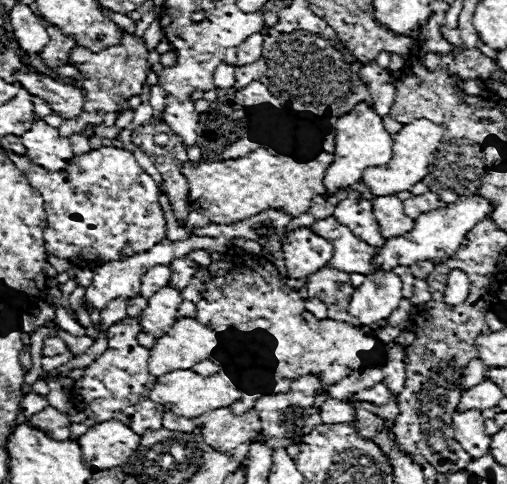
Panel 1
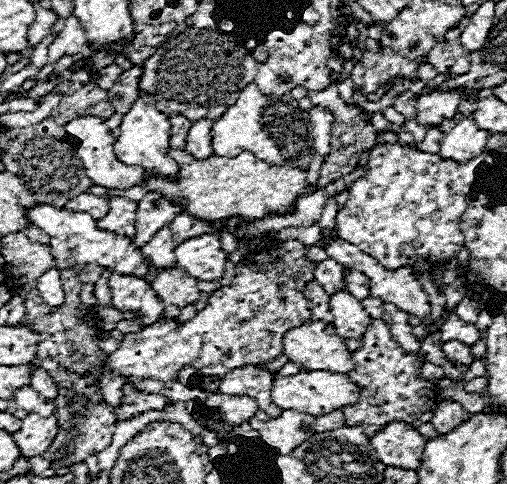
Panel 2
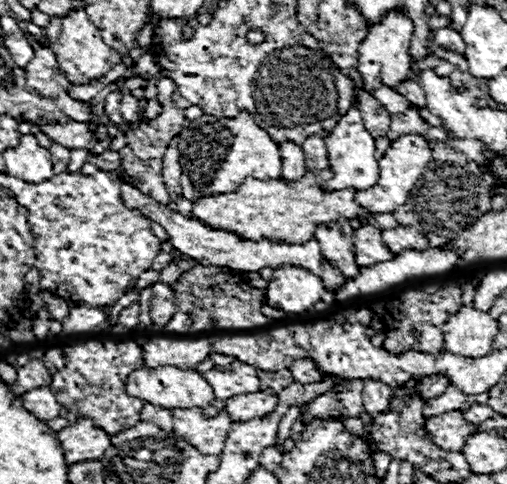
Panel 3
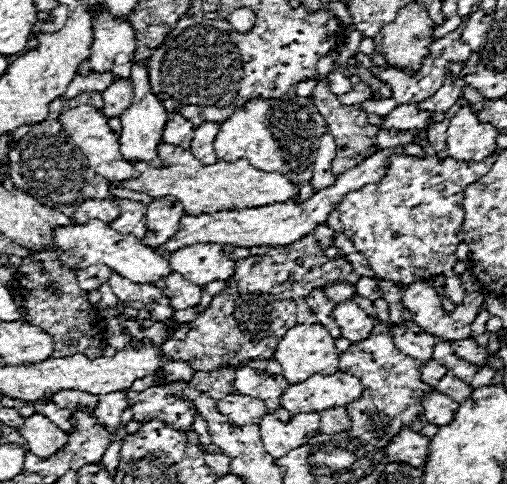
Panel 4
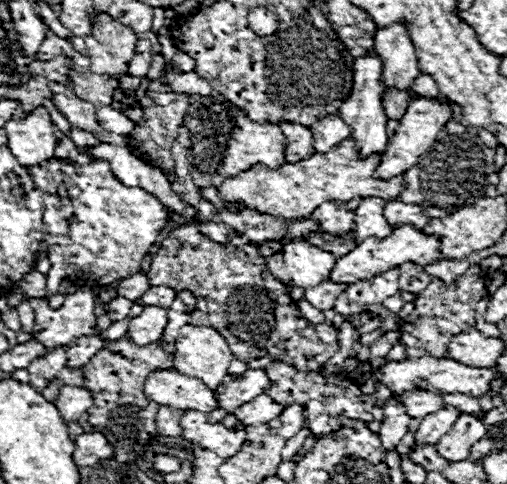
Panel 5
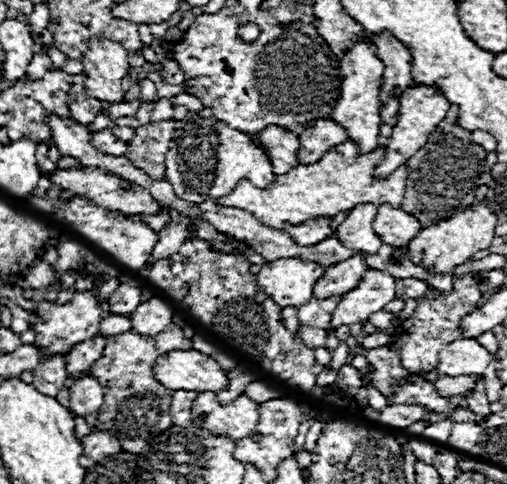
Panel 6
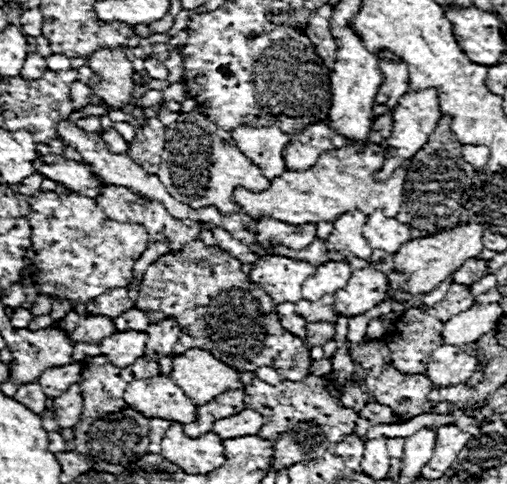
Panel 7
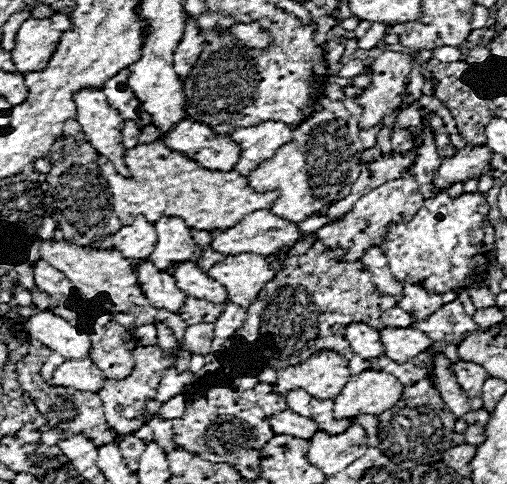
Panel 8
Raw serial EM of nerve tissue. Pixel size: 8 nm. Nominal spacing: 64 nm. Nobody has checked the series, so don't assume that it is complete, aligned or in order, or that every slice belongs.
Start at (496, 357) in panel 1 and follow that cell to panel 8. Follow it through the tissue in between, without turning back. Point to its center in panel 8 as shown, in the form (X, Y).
(83, 375)

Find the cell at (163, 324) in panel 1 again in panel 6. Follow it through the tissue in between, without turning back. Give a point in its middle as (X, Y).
(151, 318)

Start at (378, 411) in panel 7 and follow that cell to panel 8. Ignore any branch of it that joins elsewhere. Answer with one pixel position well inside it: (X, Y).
(162, 430)

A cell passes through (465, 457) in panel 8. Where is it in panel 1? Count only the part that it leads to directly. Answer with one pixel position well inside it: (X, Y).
(109, 445)

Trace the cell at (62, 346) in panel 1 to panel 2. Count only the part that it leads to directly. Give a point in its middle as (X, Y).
(456, 351)

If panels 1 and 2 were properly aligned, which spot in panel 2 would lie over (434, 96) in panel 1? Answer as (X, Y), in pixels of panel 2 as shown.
(72, 96)

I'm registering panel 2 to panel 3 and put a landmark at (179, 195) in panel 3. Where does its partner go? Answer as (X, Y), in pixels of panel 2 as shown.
(316, 171)

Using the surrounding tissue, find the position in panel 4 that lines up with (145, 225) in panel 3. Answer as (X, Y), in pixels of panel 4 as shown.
(350, 200)

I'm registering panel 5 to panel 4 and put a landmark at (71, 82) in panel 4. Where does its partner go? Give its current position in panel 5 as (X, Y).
(435, 82)

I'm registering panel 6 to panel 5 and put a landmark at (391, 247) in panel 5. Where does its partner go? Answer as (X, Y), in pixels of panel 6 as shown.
(385, 255)

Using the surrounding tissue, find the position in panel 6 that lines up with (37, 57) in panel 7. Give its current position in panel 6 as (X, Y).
(42, 57)

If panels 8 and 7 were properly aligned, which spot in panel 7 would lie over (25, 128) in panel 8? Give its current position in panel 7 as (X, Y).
(490, 120)

